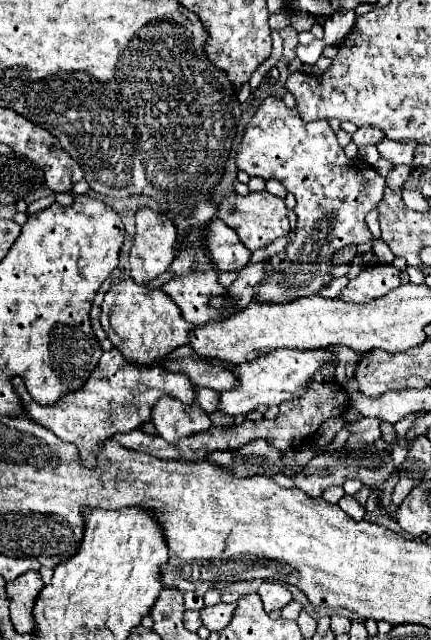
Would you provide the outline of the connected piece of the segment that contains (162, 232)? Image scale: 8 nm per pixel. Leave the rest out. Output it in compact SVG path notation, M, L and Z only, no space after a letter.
M139 208L139 212L135 214L135 222L137 222L137 234L135 234L135 242L133 242L131 254L129 254L131 278L133 278L133 282L145 286L153 278L157 278L159 274L169 270L169 264L171 264L173 254L175 254L177 232L175 232L175 226L173 226L173 222L169 218L159 216L151 208Z

